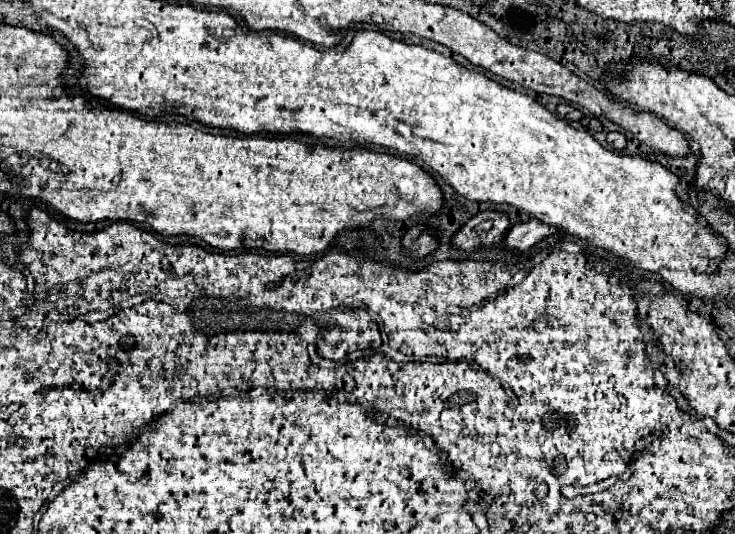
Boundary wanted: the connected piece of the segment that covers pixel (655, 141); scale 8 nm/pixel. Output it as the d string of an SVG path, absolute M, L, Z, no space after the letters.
M639 113L639 141L671 157L685 157L689 153L687 139L663 119L649 113Z

